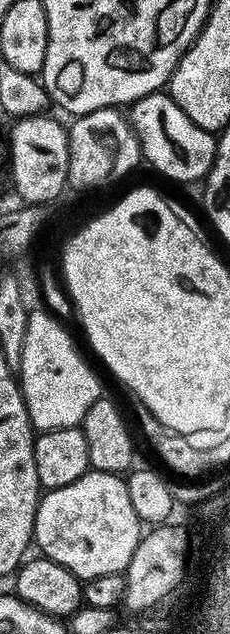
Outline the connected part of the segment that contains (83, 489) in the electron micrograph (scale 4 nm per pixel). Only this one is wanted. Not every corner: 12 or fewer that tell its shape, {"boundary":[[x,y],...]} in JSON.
{"boundary":[[91,469],[39,498],[33,542],[83,581],[143,534],[126,479]]}

